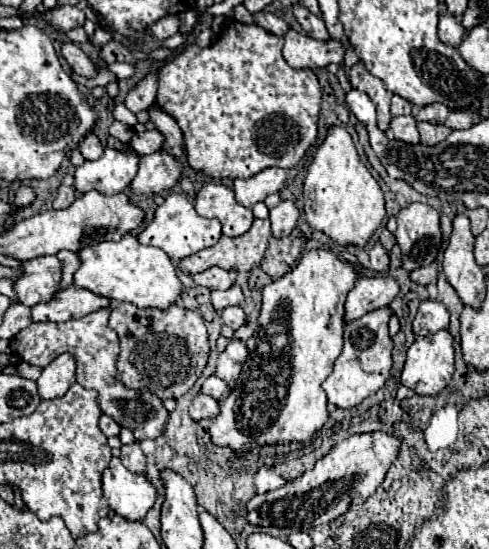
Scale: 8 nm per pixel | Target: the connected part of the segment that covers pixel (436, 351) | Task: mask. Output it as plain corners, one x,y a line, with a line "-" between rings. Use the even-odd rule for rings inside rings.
440,330
436,334
424,336
424,338
416,338
414,344
408,348
408,358
400,376
400,382
412,390
416,390
416,394
438,394
452,378
454,374
454,336
448,330

